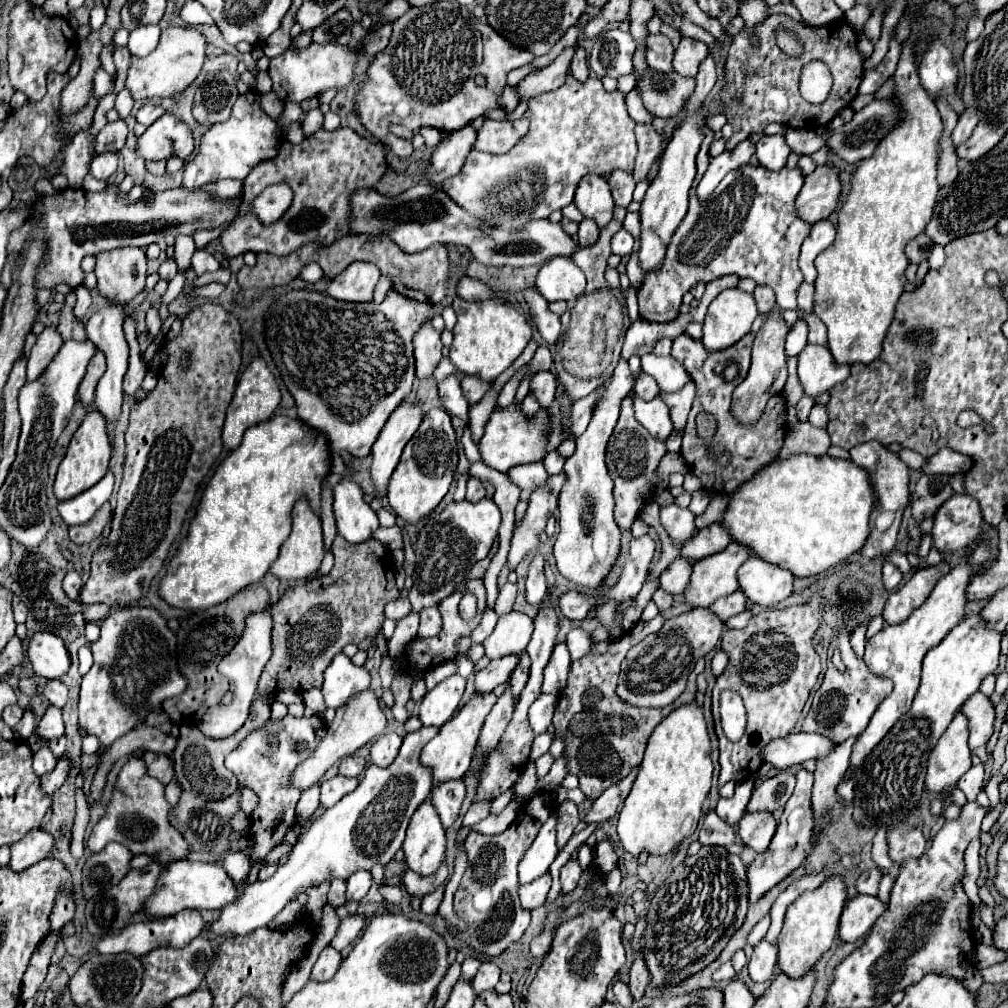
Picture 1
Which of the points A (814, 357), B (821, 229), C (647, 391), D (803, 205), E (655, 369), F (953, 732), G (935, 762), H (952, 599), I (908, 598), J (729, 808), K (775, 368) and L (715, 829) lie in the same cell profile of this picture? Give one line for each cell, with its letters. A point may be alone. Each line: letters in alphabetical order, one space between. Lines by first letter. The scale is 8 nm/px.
A
B
C
D
E
F G
H
I
J
K
L

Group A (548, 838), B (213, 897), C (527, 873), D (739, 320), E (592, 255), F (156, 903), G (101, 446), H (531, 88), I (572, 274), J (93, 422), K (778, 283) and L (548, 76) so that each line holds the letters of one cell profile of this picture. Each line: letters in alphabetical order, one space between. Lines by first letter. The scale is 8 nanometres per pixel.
A C
B F
D
E
G J
H L
I
K

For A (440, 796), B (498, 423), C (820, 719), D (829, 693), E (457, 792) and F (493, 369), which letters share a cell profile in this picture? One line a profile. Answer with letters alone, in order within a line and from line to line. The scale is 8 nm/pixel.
A E
B
C D
F

